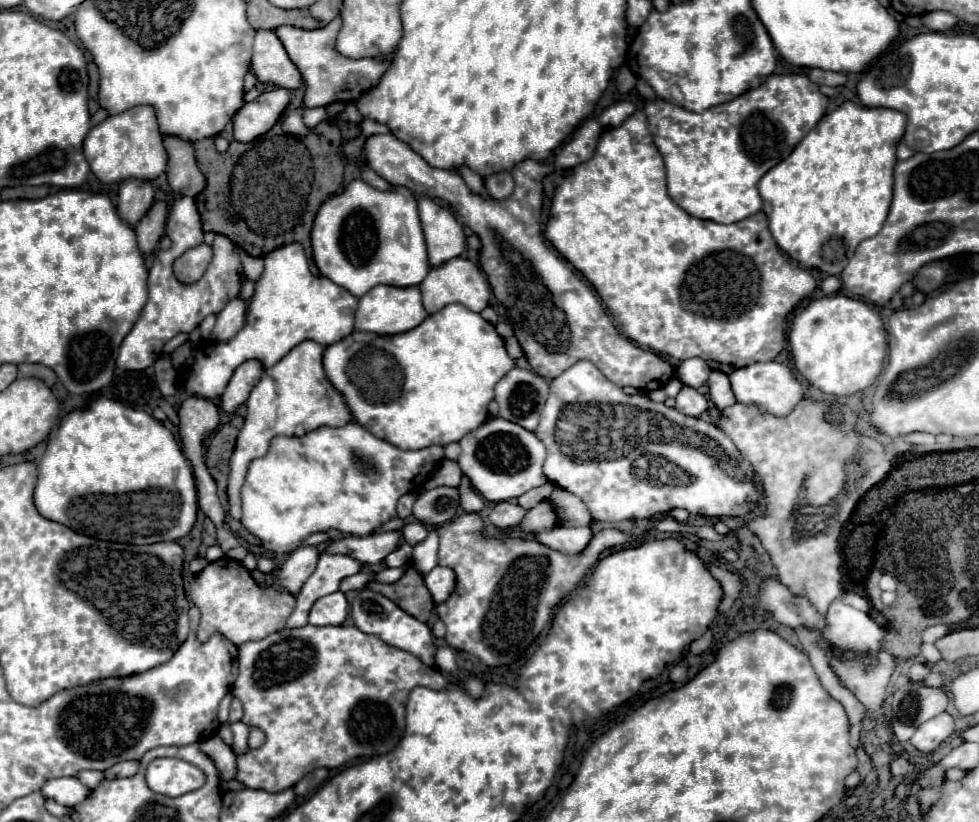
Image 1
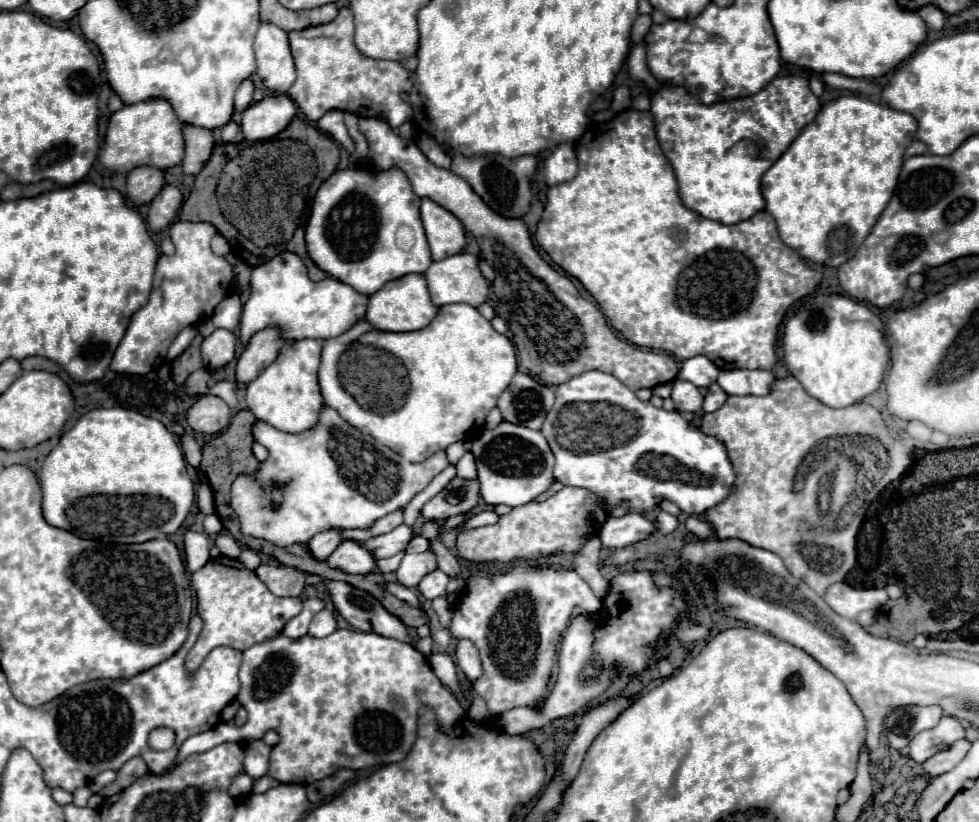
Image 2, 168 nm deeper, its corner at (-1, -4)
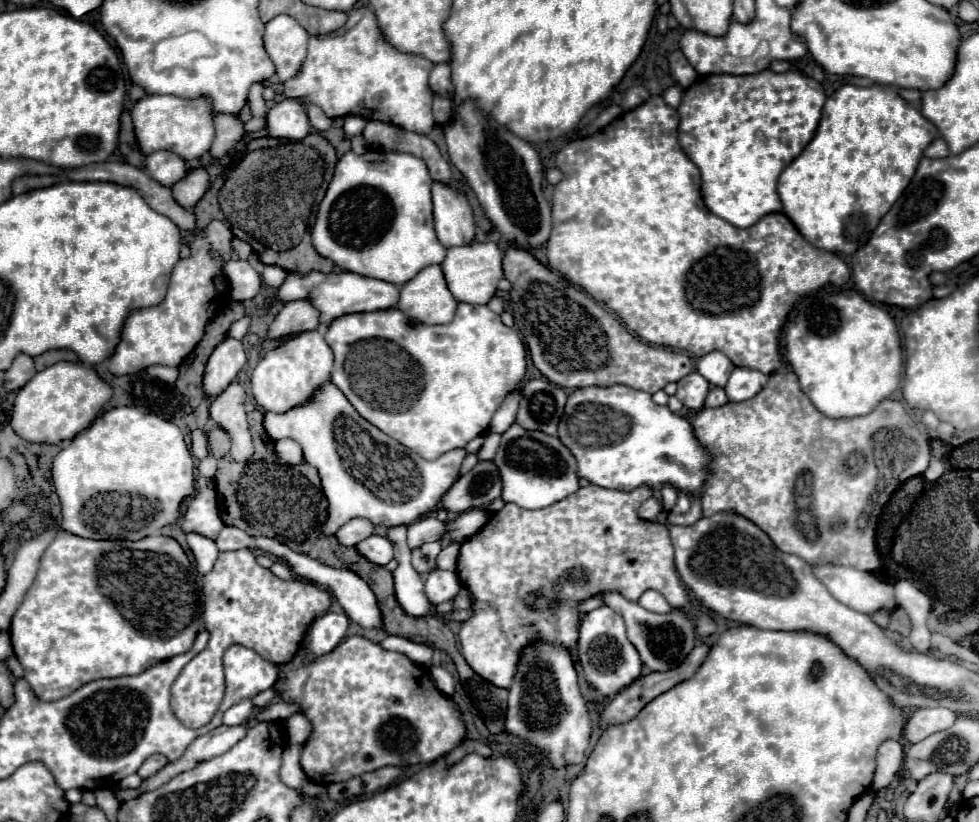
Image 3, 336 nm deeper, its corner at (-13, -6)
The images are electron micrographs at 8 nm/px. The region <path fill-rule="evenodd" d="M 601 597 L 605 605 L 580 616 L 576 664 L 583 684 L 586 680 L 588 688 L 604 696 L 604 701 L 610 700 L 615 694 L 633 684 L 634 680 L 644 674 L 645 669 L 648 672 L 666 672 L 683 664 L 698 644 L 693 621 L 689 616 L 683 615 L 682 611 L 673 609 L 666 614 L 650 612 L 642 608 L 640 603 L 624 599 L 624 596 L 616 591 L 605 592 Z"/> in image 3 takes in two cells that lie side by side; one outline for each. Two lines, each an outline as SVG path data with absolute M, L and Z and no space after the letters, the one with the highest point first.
M616 591L605 592L601 597L605 606L624 617L628 639L638 650L648 672L666 672L678 667L698 644L693 621L689 616L683 615L682 611L673 609L666 614L650 612L642 608L640 603L624 599L624 596Z
M602 605L580 616L576 664L581 680L590 690L610 700L615 694L633 684L645 672L641 656L628 639L624 617L609 606Z

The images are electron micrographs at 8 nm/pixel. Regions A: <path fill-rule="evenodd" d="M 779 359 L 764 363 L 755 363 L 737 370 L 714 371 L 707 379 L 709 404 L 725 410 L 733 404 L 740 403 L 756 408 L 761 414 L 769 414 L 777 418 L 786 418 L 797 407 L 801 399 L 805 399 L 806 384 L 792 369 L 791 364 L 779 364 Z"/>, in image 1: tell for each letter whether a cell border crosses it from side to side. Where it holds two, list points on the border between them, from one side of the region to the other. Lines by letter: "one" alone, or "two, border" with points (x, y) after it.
A: two, border (728, 372), (727, 377), (736, 402)

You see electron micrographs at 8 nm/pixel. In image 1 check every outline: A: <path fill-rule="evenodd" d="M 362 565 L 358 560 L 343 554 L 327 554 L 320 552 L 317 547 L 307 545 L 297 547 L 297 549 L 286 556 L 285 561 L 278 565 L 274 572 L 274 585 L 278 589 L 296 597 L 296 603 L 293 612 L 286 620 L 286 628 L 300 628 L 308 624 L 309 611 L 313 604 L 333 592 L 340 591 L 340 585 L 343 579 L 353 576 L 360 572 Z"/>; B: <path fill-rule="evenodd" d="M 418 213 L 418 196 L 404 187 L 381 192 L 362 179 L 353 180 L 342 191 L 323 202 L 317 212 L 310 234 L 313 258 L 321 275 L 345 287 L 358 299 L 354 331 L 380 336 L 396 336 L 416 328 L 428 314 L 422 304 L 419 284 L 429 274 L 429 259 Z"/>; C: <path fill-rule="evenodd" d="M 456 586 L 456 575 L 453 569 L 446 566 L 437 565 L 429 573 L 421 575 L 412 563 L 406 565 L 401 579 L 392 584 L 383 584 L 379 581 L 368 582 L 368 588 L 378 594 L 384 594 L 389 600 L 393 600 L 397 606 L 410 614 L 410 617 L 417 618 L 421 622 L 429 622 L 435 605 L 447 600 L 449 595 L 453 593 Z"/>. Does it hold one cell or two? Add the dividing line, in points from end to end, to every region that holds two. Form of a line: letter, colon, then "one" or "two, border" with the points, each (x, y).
A: two, border (321, 552), (314, 569), (296, 596)
B: two, border (417, 287), (415, 285), (401, 287), (379, 284), (374, 285), (357, 298)
C: two, border (423, 575), (423, 583), (436, 603)

